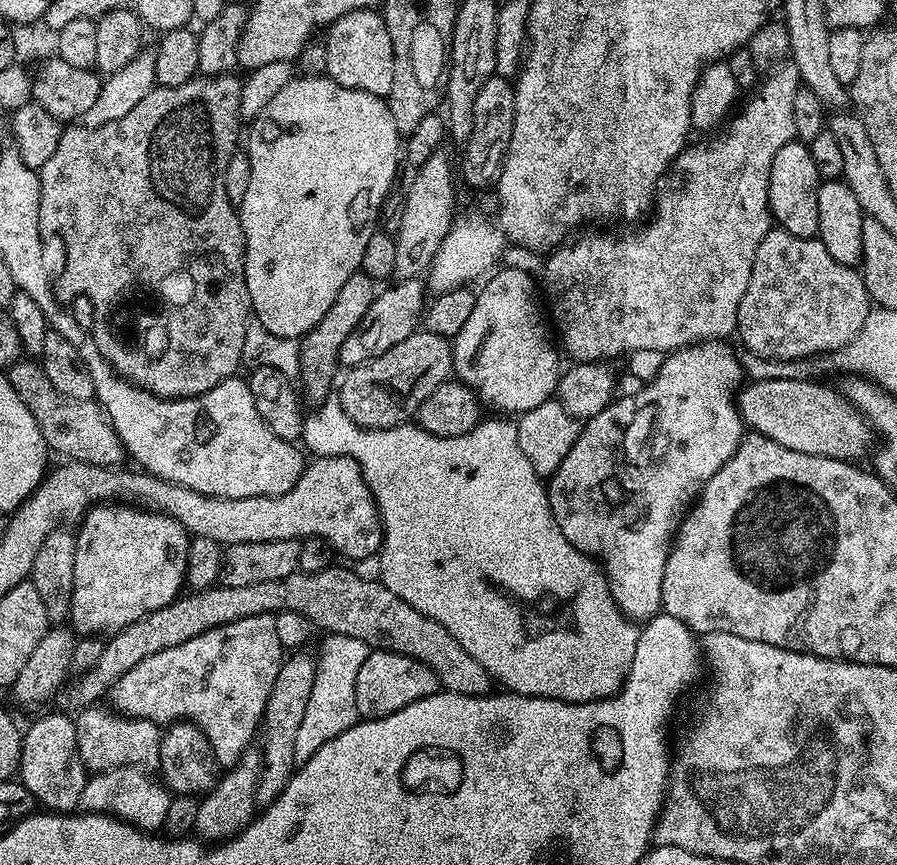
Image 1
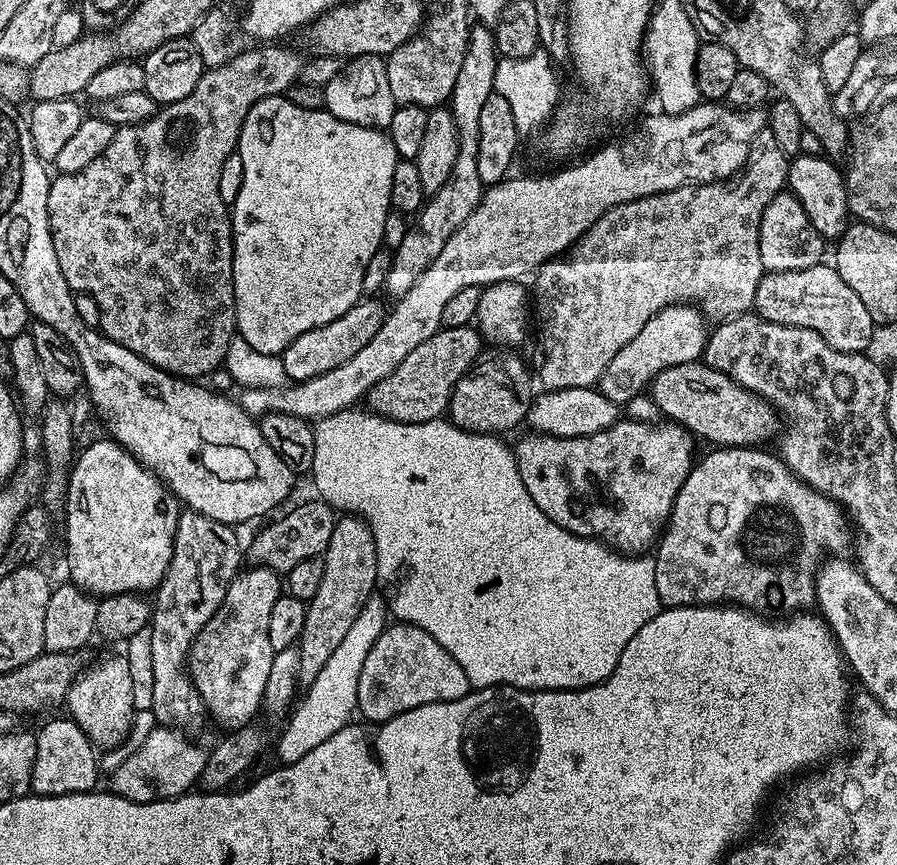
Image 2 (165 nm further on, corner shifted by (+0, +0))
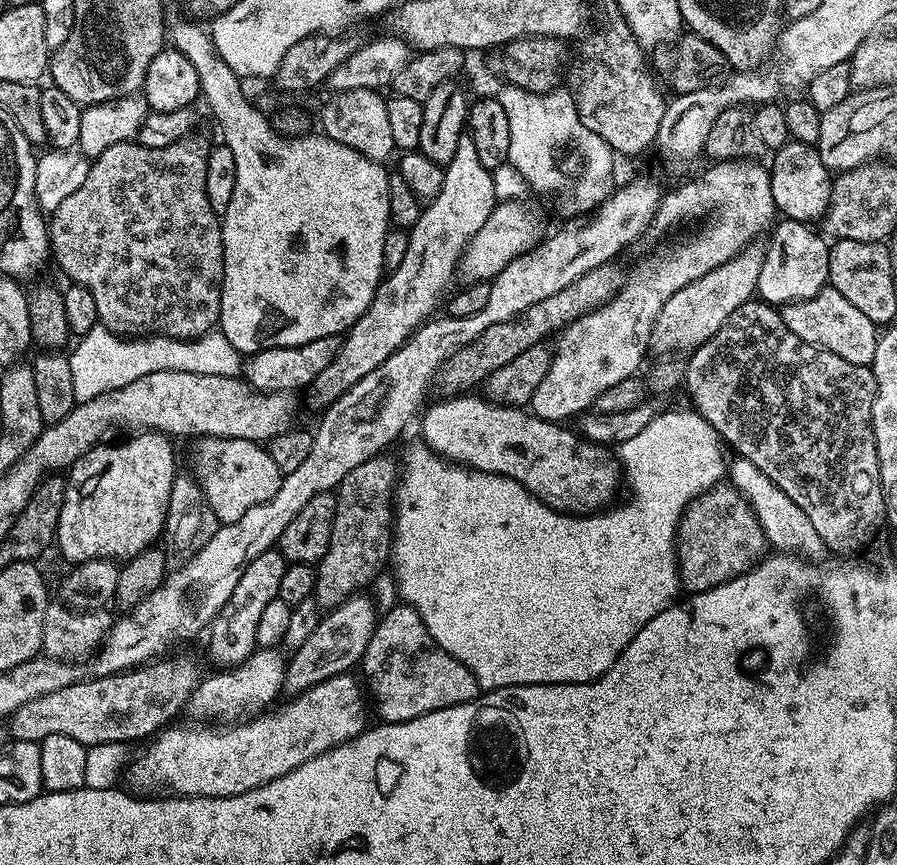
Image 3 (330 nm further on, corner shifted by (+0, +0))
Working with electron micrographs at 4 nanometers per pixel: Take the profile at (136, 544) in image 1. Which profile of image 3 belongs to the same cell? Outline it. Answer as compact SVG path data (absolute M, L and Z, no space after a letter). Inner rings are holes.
M162 432L129 435L121 444L101 442L78 458L66 476L62 514L56 527L55 547L73 565L94 558L123 562L161 539L170 502L170 490L178 471L173 441Z

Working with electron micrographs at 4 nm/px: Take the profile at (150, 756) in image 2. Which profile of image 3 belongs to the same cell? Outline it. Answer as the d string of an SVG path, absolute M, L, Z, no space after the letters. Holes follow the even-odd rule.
M257 647L256 651L251 652L240 664L233 664L225 667L223 670L216 670L220 672L214 673L213 676L205 675L201 679L200 685L194 690L190 701L190 708L193 708L200 715L197 717L216 718L212 716L221 716L224 719L221 721L224 722L232 722L237 718L251 718L265 711L277 699L275 696L278 694L281 695L284 686L284 675L288 669L288 660L280 651L279 647Z

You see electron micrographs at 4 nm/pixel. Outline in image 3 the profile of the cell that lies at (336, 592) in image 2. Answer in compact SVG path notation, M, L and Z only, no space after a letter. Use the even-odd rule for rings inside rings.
M381 454L362 462L355 470L350 470L346 478L342 478L340 487L335 489L336 509L334 522L330 534L330 546L326 554L315 565L316 590L314 599L321 609L331 610L337 608L346 598L357 595L361 590L373 583L381 572L385 571L392 555L392 542L394 539L394 501L398 496L398 475L396 464L388 457Z

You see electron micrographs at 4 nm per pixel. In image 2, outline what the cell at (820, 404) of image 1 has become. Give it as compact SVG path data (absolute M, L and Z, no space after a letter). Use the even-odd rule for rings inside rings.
M700 360L694 362L682 362L682 366L670 366L662 370L652 379L650 393L652 400L656 403L656 408L661 412L661 417L667 418L673 424L679 424L681 428L687 430L693 437L701 436L704 440L709 440L709 445L722 448L750 448L753 446L767 445L767 440L777 435L778 413L768 401L754 394L748 388L743 388L734 378L730 378L722 370L712 368Z

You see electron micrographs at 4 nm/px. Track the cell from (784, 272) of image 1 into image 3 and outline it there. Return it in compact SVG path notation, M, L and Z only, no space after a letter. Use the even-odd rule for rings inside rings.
M825 286L809 300L783 305L782 315L786 326L790 326L790 330L794 330L798 338L802 338L802 342L825 348L830 354L838 354L838 358L846 358L846 362L871 365L876 349L878 326L831 286Z

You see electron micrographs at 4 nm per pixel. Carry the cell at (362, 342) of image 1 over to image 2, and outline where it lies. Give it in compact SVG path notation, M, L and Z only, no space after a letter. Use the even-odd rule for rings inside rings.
M364 298L359 304L350 306L342 318L334 318L334 322L326 322L326 326L298 334L298 338L294 338L282 353L285 377L292 382L309 380L318 374L326 374L326 370L334 370L334 366L342 366L342 362L350 362L350 358L354 358L354 354L358 354L374 334L378 334L385 315L386 308L376 298Z

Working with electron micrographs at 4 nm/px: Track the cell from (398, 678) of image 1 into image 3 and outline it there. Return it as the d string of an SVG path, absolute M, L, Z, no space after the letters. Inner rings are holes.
M397 602L377 619L376 629L370 638L370 646L366 646L366 654L362 661L363 668L363 683L370 693L371 703L372 700L376 703L379 719L385 724L401 724L422 714L430 714L434 710L465 704L475 700L482 692L470 669L462 662L458 662L458 658L446 654L446 650L442 650L442 646L438 646L438 642L430 638L430 630L426 630L418 610L403 602Z

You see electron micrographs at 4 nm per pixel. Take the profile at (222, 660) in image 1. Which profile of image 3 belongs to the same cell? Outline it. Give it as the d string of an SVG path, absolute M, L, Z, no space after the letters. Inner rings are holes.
M273 550L258 554L258 558L254 558L254 562L246 566L246 570L242 570L242 578L238 586L234 586L234 594L230 594L226 606L222 606L220 613L213 618L210 631L207 633L208 648L212 651L213 658L220 663L217 665L240 664L251 652L256 651L258 621L262 619L262 610L266 610L270 602L277 600L278 586L288 566L284 555L279 550Z

